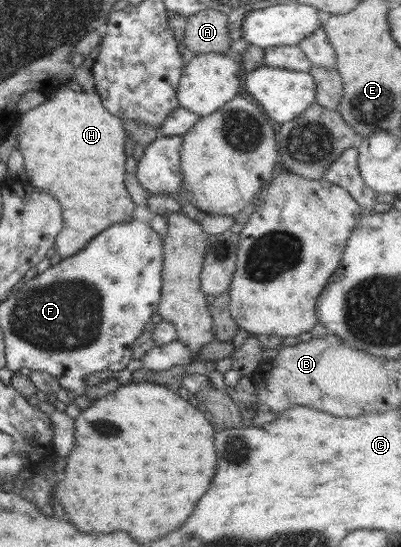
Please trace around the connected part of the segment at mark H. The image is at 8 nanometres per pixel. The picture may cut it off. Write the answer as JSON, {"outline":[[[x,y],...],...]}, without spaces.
{"outline":[[[65,85],[48,93],[43,103],[22,114],[16,132],[16,149],[24,159],[25,178],[31,181],[33,187],[45,189],[55,195],[61,205],[63,225],[55,238],[54,248],[62,259],[83,249],[89,240],[110,225],[133,219],[136,205],[123,182],[126,171],[125,141],[128,136],[126,125],[120,117],[105,109],[96,91],[75,92],[69,85]]]}

